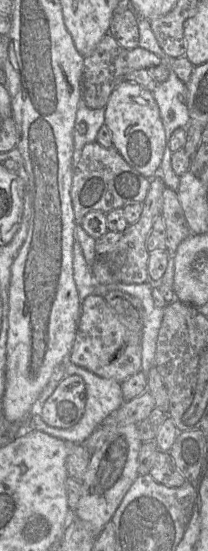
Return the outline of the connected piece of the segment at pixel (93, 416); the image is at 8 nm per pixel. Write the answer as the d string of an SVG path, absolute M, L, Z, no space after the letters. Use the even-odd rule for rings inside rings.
M66 361L66 376L79 375L85 383L86 404L84 413L77 424L70 428L61 429L47 425L38 412L31 415L31 428L42 431L53 437L62 439L67 443L82 444L96 429L96 427L113 411L117 410L124 402L121 383L114 379L107 379L94 374L87 369Z

